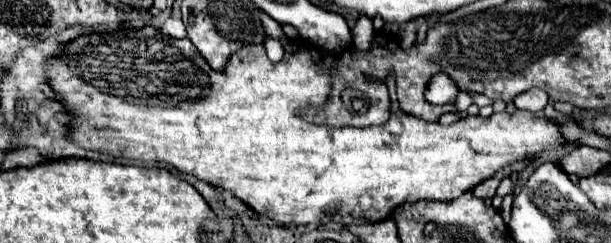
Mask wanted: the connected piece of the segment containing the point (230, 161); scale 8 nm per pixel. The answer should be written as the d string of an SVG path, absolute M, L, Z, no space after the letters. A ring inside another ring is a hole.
M146 25L140 31L138 29L128 29L128 31L114 31L114 33L90 33L90 35L80 35L62 49L60 55L52 57L46 61L44 71L48 71L48 81L52 91L56 93L56 101L64 107L64 111L70 117L68 123L68 139L74 141L76 145L88 149L88 151L98 151L112 155L116 159L132 159L132 161L160 161L176 167L180 173L194 175L196 179L202 179L214 187L220 187L224 191L234 193L238 199L242 199L250 209L254 209L258 215L264 215L272 221L278 221L282 225L330 225L332 221L338 225L348 227L352 225L362 225L362 223L374 223L386 219L396 205L402 203L414 203L420 199L428 201L452 201L464 193L464 189L470 189L478 185L480 181L492 177L500 167L516 163L524 159L530 153L542 153L546 149L558 149L566 143L566 139L560 135L558 127L548 121L542 113L528 113L528 111L518 111L516 115L508 113L494 113L490 117L464 117L452 125L442 125L440 122L427 122L405 113L391 113L390 121L384 125L356 128L342 127L334 129L328 125L314 125L306 123L300 117L300 109L306 105L322 105L328 99L330 93L330 71L334 67L334 57L328 53L322 53L316 47L302 45L300 53L284 53L282 61L272 63L266 57L264 45L246 45L238 53L232 55L226 71L214 71L204 57L194 49L192 41L188 39L174 39L168 35L162 35L156 27ZM368 193L372 197L372 207L368 211L362 211L358 205L358 199Z

